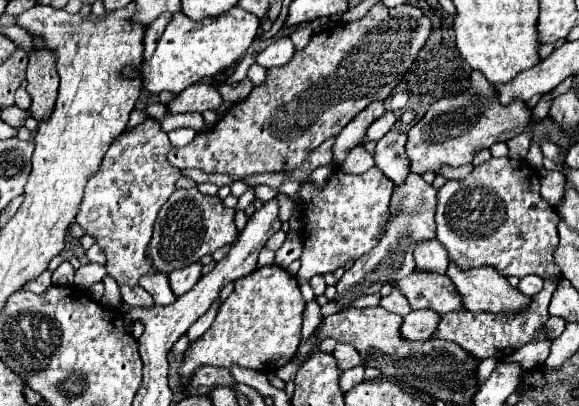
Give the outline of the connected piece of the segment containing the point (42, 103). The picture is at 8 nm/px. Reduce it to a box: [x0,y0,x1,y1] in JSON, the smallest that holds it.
[27,38,59,122]

